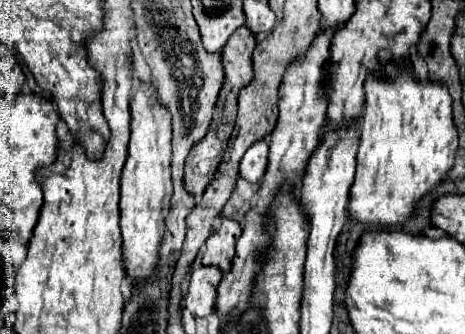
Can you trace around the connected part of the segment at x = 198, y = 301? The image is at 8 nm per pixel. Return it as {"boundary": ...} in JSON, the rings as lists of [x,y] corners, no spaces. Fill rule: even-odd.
{"boundary":[[[196,265],[190,273],[188,291],[184,295],[186,309],[196,317],[206,317],[216,301],[216,289],[222,279],[222,271],[218,267]]]}

